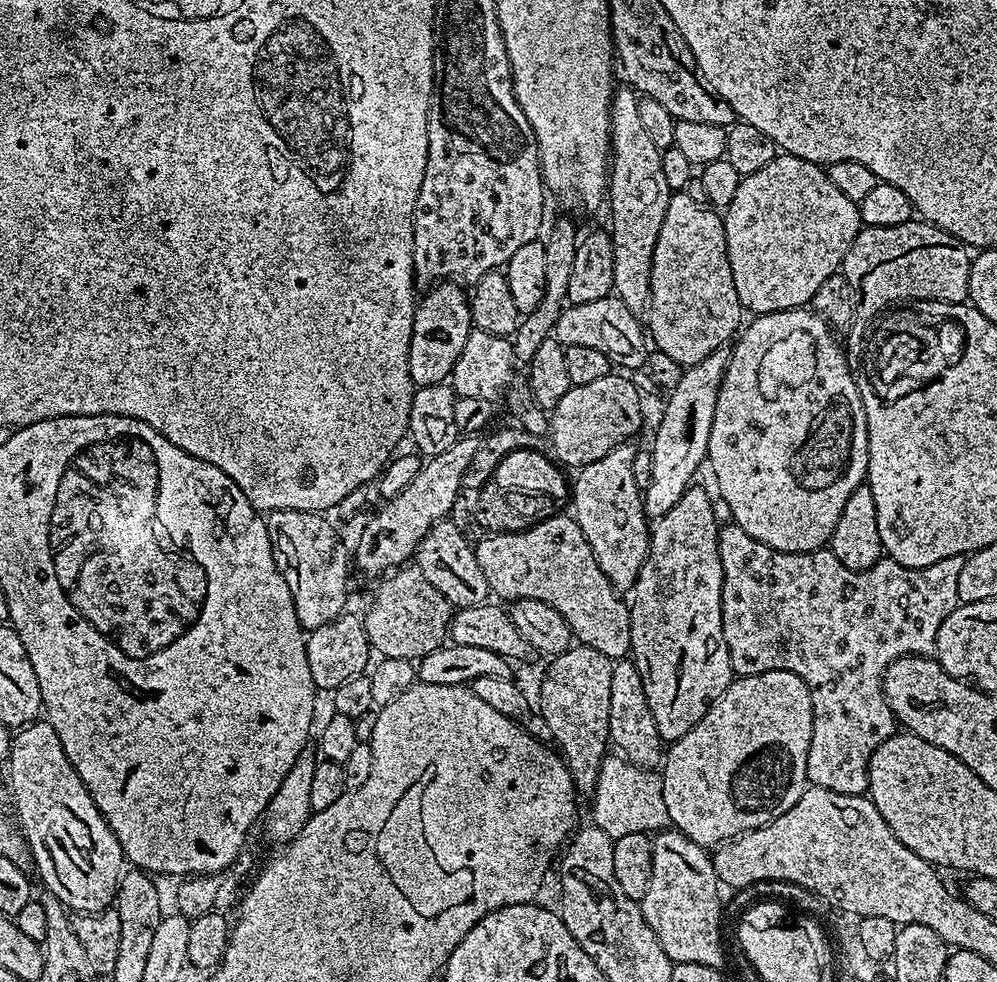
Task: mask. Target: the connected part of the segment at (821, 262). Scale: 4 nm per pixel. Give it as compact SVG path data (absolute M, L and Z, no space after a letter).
M777 154L762 170L743 177L734 202L730 202L722 219L734 290L738 290L741 309L748 311L749 308L752 314L811 305L818 286L841 271L846 254L862 227L858 204L834 186L821 165L787 154Z

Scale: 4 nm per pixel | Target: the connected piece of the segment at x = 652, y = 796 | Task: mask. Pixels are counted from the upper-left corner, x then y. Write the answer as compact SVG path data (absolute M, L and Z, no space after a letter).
M609 755L600 768L599 785L592 800L596 800L592 804L592 812L596 815L596 820L594 820L595 827L602 829L606 835L613 838L622 834L634 834L635 832L656 834L661 830L667 829L670 821L666 810L666 802L660 793L661 777L655 771L636 767L631 761L625 759L623 755L615 755Z

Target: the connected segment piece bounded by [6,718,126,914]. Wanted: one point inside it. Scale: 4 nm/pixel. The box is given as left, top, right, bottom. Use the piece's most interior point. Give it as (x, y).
(80, 860)

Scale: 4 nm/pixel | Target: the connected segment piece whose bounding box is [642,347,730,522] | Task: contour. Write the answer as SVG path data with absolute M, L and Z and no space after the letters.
M727 347L714 350L702 362L690 364L684 368L682 378L678 378L678 386L674 386L667 393L668 401L664 404L664 413L660 416L660 425L656 428L656 437L652 440L650 451L652 453L652 481L648 488L643 489L644 510L649 521L655 522L668 513L671 505L678 502L678 498L693 483L700 463L705 463L710 442L710 430L714 426L714 408L718 406L718 390L724 387L724 375L728 369Z

